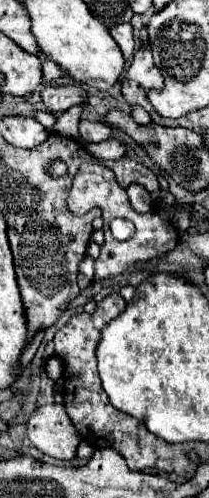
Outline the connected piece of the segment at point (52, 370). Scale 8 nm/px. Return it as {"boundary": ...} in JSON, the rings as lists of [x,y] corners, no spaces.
{"boundary":[[[56,356],[48,358],[48,360],[46,360],[46,366],[44,366],[44,372],[46,372],[48,378],[52,378],[54,382],[60,380],[60,376],[62,376],[62,362],[58,362]]]}

